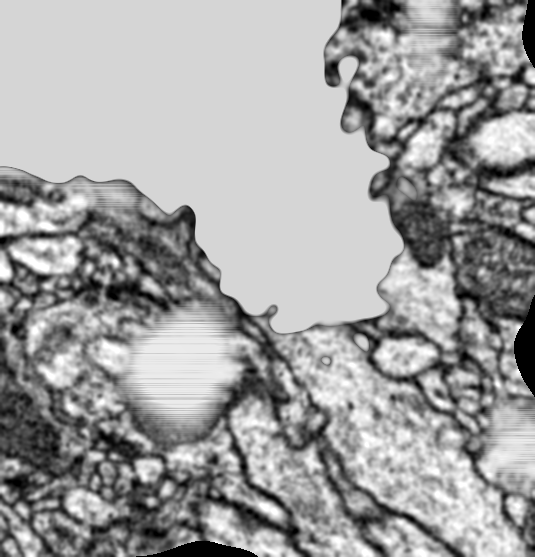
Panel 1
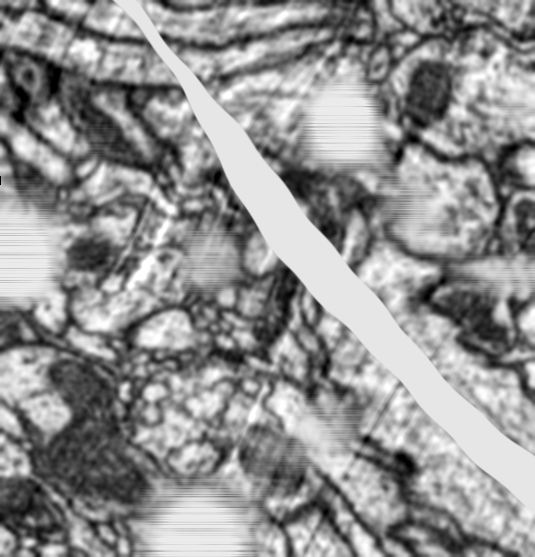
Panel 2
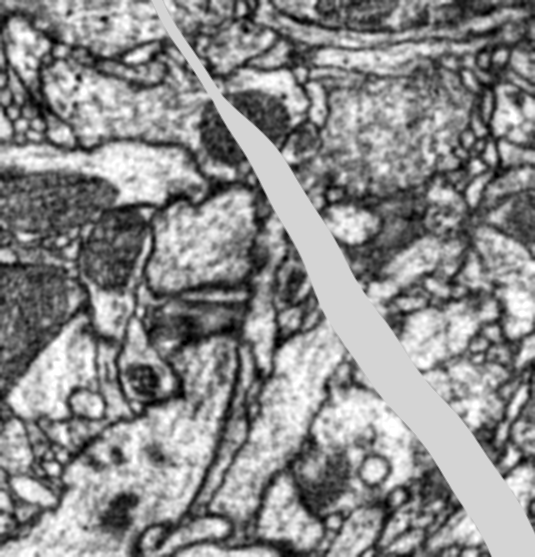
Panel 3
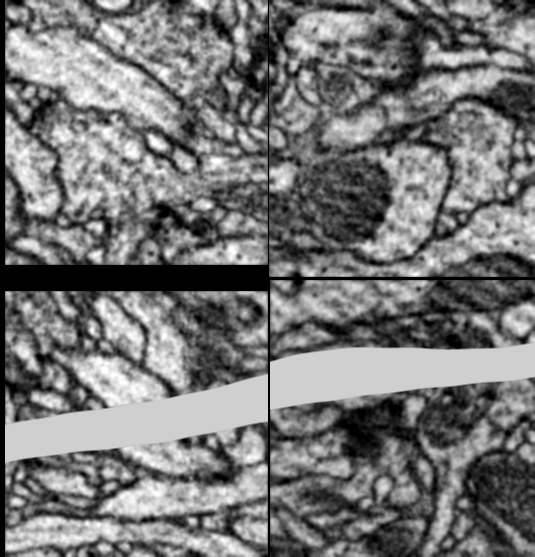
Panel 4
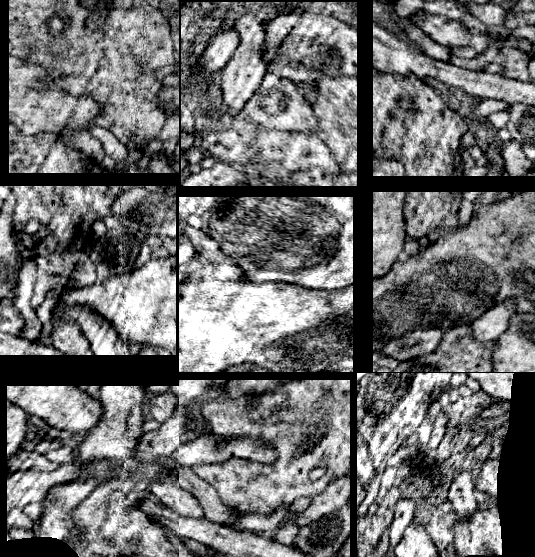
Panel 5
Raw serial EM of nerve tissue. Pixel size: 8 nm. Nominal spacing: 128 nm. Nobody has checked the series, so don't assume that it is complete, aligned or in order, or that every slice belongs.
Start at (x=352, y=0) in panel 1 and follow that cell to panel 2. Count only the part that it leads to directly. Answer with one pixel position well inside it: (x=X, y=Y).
(x=409, y=39)

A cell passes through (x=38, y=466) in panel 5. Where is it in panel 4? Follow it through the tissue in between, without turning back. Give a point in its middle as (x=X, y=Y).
(x=59, y=481)

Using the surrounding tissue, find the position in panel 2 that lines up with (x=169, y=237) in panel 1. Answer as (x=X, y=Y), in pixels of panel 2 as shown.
(x=255, y=295)

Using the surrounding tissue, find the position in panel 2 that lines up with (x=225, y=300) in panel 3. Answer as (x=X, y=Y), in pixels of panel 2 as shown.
(x=381, y=278)

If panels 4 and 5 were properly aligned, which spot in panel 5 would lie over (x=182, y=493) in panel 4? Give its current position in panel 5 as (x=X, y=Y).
(x=118, y=467)

